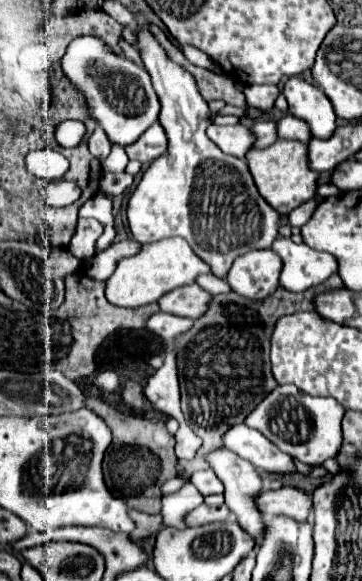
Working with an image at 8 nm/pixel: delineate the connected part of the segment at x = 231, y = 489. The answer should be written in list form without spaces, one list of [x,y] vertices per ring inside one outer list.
[[[221,448],[221,450],[215,450],[207,456],[211,468],[215,470],[215,474],[219,476],[219,480],[223,482],[225,486],[225,504],[227,508],[235,514],[239,526],[243,526],[243,530],[247,530],[247,534],[251,534],[255,538],[255,550],[259,548],[259,536],[263,534],[265,530],[265,522],[263,522],[263,514],[259,512],[257,508],[257,502],[255,498],[259,496],[261,488],[263,488],[263,480],[261,480],[261,474],[257,472],[255,466],[251,466],[251,462],[247,462],[245,458],[239,458],[235,452],[227,450],[227,448]]]

